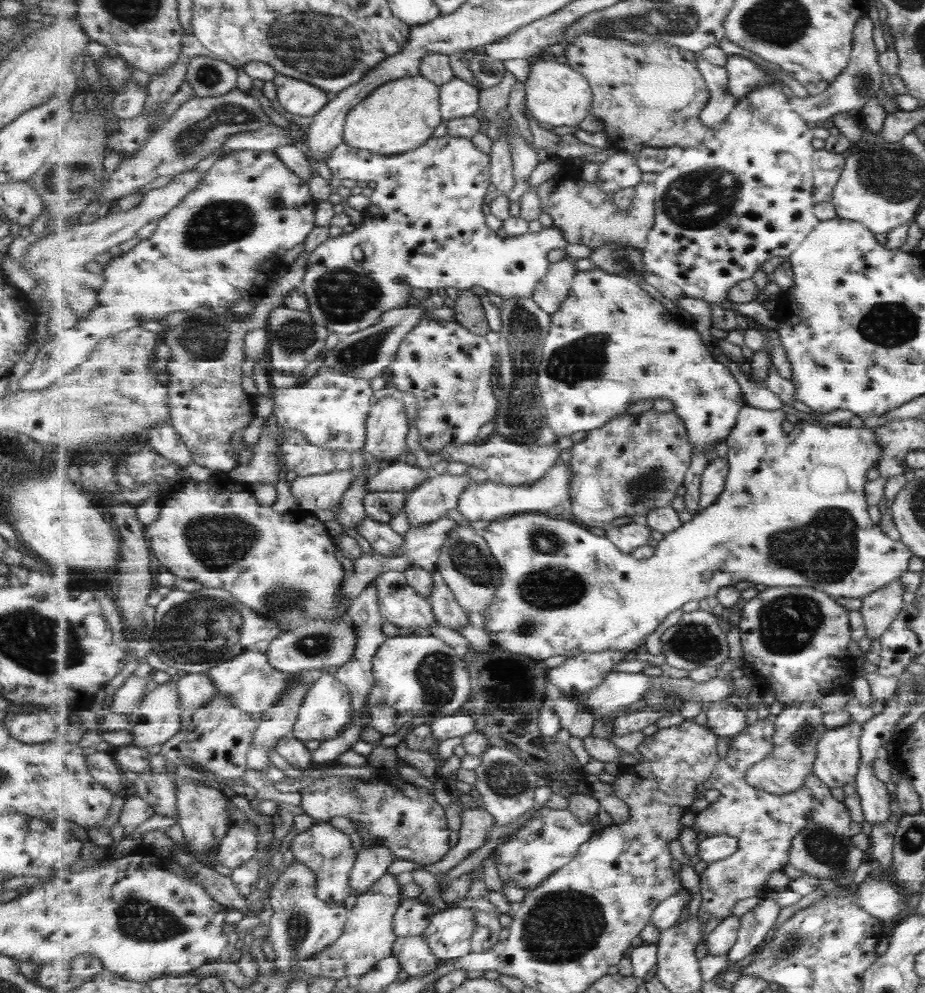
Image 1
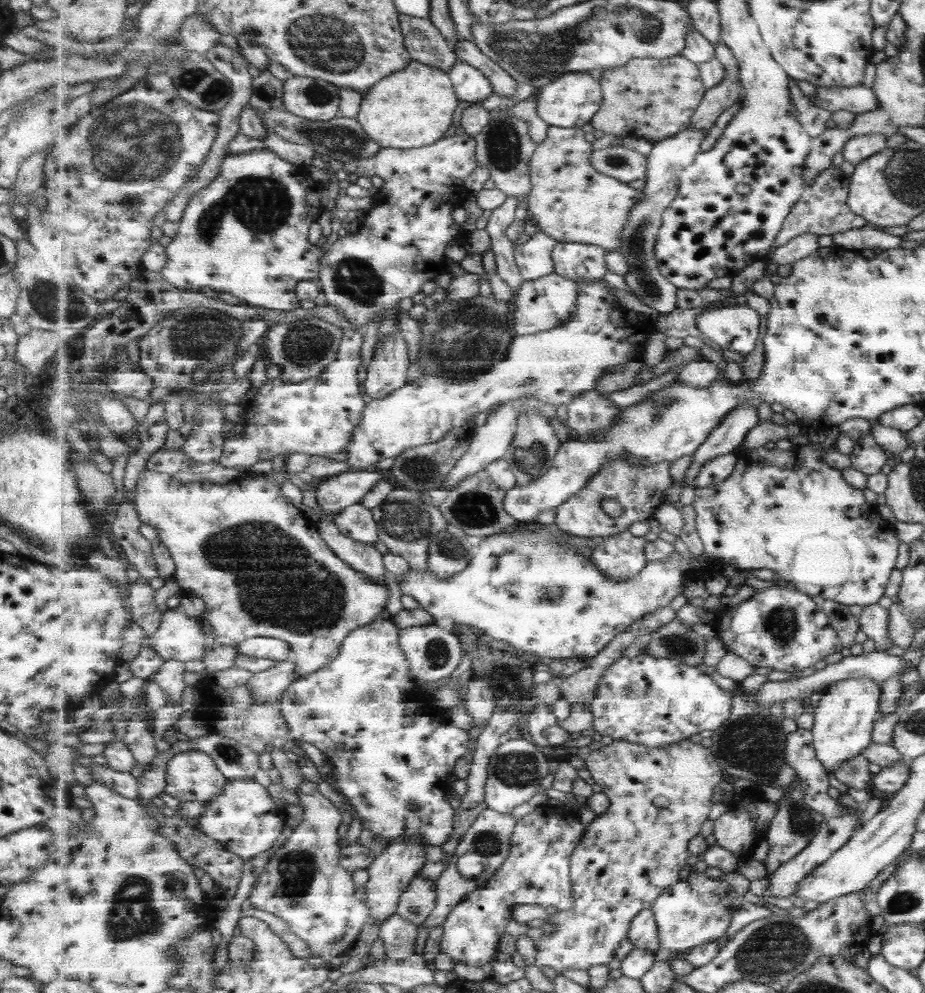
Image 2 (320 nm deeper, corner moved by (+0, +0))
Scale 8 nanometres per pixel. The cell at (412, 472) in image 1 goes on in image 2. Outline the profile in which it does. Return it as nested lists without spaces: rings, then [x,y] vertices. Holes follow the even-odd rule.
[[[351,470],[319,482],[315,491],[316,502],[333,514],[348,506],[359,504],[366,492],[383,476],[379,470]]]

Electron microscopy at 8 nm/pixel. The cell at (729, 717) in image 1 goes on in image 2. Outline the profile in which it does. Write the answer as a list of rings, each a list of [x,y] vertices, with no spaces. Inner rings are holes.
[[[645,652],[614,662],[599,681],[597,698],[589,707],[593,728],[615,741],[638,742],[665,748],[687,740],[703,730],[716,731],[729,720],[734,695],[719,688],[715,680],[680,658],[657,658]]]

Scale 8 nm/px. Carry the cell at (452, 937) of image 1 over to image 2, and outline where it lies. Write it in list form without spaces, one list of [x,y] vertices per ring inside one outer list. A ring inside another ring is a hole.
[[[546,804],[522,816],[512,834],[510,855],[492,874],[484,887],[466,894],[466,897],[451,911],[443,924],[442,952],[453,961],[467,963],[469,966],[485,966],[491,962],[499,950],[499,940],[507,930],[508,920],[512,919],[512,910],[517,904],[533,904],[542,907],[555,906],[558,910],[571,910],[575,906],[570,875],[570,856],[579,846],[587,827],[581,824],[579,814],[566,806]]]

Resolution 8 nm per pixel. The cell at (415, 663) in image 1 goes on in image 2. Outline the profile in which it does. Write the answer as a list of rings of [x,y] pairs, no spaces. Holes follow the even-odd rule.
[[[413,626],[413,628],[401,629],[399,644],[409,661],[412,677],[419,685],[452,676],[464,658],[463,646],[457,634],[441,626]]]

